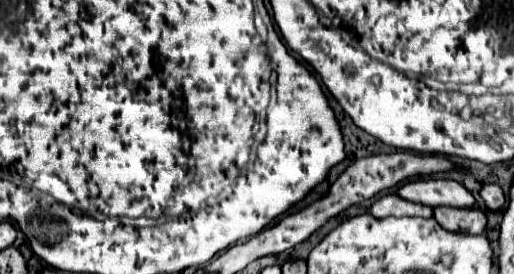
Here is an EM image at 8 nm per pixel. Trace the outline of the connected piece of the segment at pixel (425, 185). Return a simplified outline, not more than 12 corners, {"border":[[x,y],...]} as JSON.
{"border":[[451,179],[409,181],[397,195],[429,207],[471,207]]}

